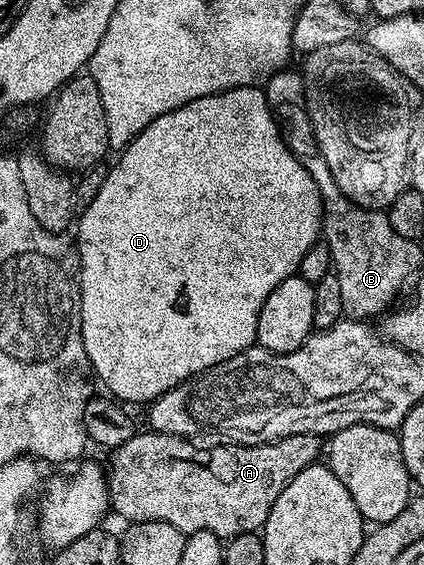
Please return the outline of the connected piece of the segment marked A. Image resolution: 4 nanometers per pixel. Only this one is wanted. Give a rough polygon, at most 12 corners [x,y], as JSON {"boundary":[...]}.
{"boundary":[[140,430],[109,507],[226,541],[258,532],[318,435],[194,447]]}

